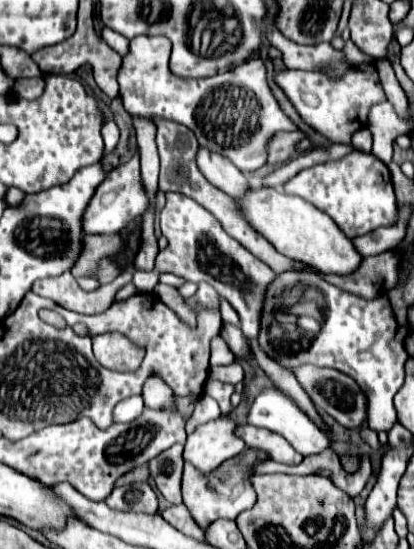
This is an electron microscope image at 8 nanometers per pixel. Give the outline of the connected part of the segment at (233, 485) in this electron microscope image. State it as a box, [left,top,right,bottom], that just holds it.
[182,449,268,527]

